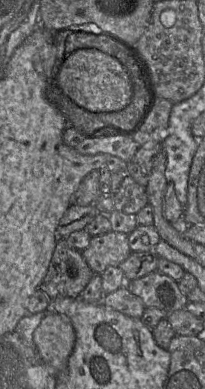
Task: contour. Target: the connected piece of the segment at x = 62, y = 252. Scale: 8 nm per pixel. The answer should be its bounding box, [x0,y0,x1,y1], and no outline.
[39,238,93,300]

